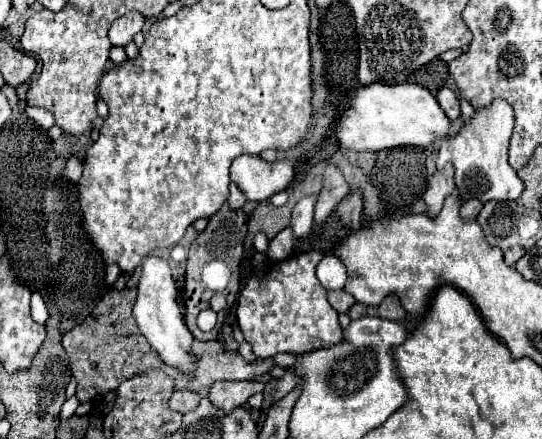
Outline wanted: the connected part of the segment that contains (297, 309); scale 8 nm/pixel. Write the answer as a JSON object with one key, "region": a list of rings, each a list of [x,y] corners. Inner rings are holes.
{"region":[[[319,250],[297,252],[281,262],[269,262],[263,276],[251,272],[237,300],[237,324],[257,358],[277,352],[311,352],[343,340],[337,312],[327,300],[327,290],[315,276],[323,254]]]}

